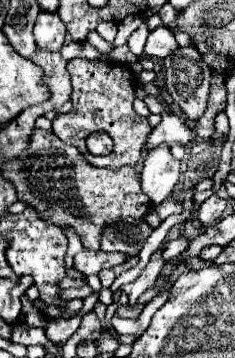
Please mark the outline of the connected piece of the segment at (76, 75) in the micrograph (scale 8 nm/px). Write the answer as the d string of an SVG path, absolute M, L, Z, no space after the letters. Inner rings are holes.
M88 59L68 61L68 73L74 87L72 91L74 109L66 115L56 115L56 119L52 121L56 137L60 137L68 145L74 145L94 167L108 167L108 169L122 165L134 167L142 155L142 147L150 133L150 125L148 119L136 115L136 111L132 109L132 101L134 101L132 73L120 63L110 65L104 61L94 63ZM98 129L108 131L110 137L114 139L114 151L108 157L94 157L86 149L86 137Z

